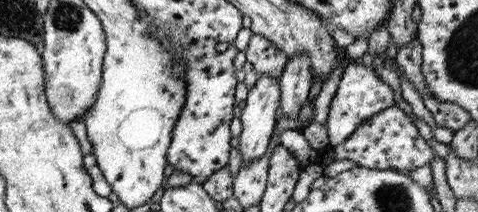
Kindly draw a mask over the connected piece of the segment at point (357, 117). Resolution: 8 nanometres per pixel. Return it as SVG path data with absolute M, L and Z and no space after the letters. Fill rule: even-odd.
M361 59L345 60L342 74L333 98L328 106L326 119L328 145L345 141L368 117L393 106L393 89L373 72L373 64L363 65Z

